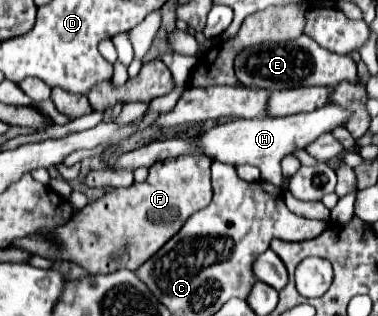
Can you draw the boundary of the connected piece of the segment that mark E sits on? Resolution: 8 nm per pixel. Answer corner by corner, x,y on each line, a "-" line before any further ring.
301,35
293,41
267,41
245,47
235,57
235,77
245,87
261,89
293,89
305,85
337,85
341,81
357,81
357,67
349,55
339,55
323,49
309,35

